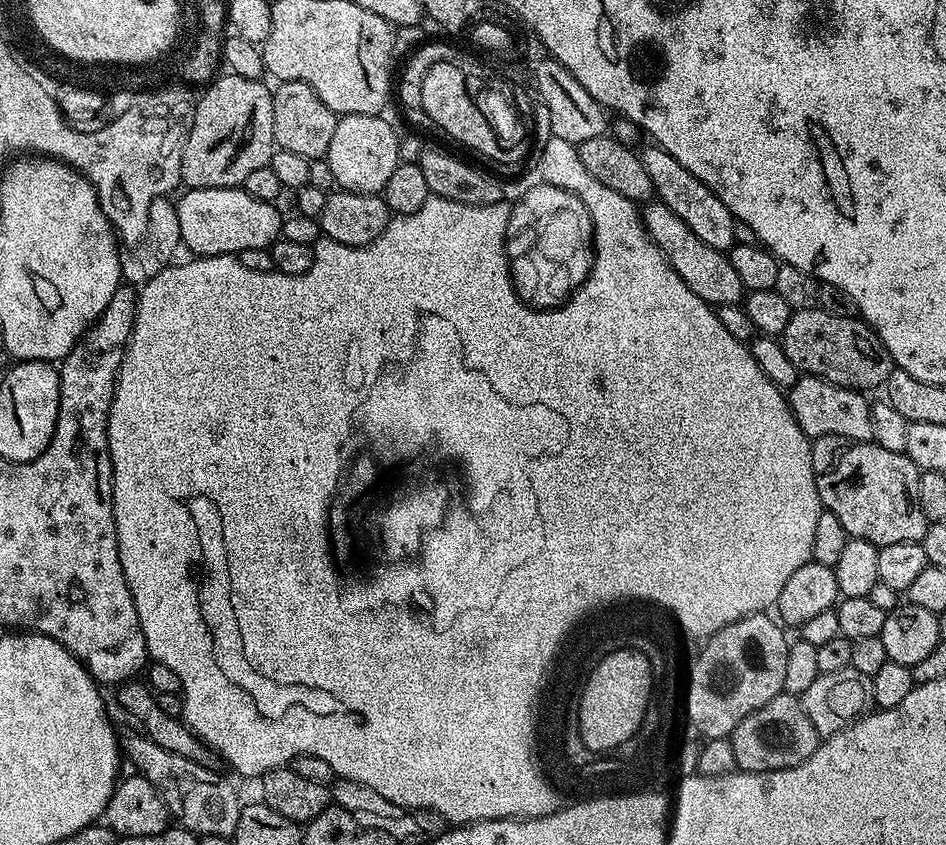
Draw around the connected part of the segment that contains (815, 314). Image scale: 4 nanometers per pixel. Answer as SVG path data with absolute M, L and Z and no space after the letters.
M819 306L795 309L790 322L786 322L782 343L797 373L821 376L843 388L869 390L887 385L894 367L886 346L863 319L830 314Z

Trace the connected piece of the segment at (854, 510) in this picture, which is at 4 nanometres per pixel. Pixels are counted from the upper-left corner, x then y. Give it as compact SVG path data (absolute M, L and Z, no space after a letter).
M818 436L812 440L812 465L823 511L834 514L849 537L865 540L874 545L890 542L923 541L929 523L918 506L918 478L920 469L902 452L882 450L874 442L846 442L840 436Z

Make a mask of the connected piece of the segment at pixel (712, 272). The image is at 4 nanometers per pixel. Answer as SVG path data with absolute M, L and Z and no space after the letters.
M648 202L643 205L642 219L644 228L648 232L648 237L656 243L658 250L662 250L664 257L674 266L678 278L698 294L707 304L719 306L722 304L740 304L746 295L746 289L742 286L742 278L738 278L738 273L734 271L734 266L730 266L727 255L714 246L706 246L670 206L659 202Z

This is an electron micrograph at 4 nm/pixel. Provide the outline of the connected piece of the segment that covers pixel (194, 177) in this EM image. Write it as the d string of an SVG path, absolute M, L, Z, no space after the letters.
M220 74L203 92L204 97L195 101L196 113L192 115L192 125L184 143L180 179L185 189L239 188L253 170L269 167L272 163L272 153L276 148L272 88L260 80Z

